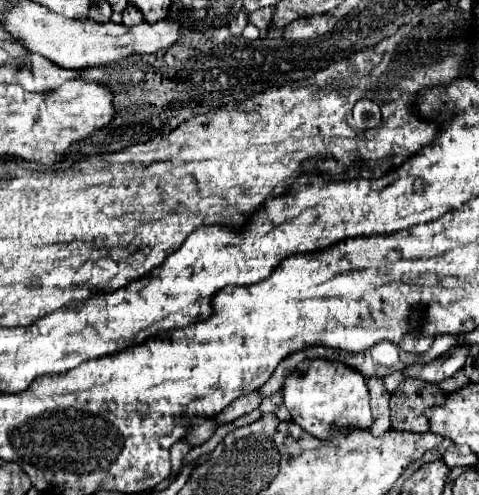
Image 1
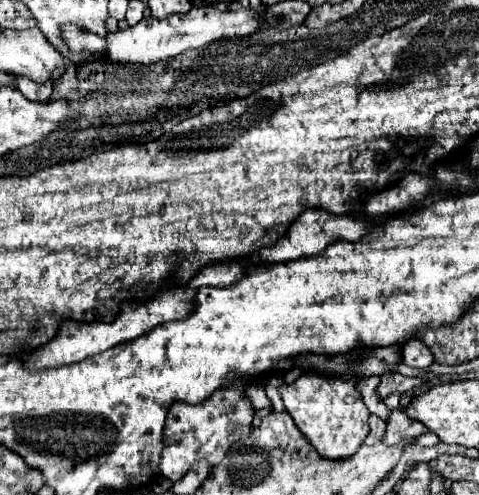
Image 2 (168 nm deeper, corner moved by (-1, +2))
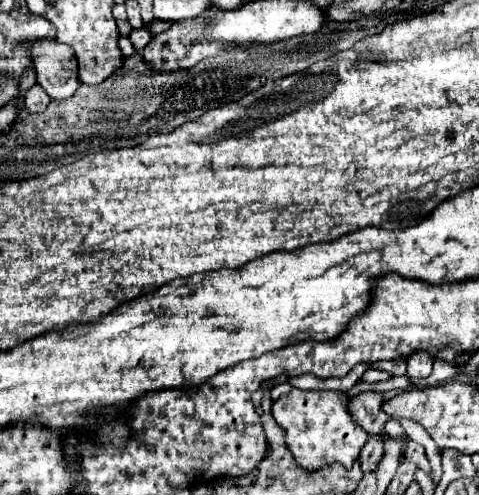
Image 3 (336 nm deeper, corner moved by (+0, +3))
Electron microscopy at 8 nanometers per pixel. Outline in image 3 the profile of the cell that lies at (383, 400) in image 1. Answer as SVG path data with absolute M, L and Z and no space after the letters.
M372 435L368 437L362 453L360 453L360 459L362 459L362 465L364 465L364 473L372 471L376 467L376 463L380 461L380 455L384 453L384 443L382 439L374 439Z

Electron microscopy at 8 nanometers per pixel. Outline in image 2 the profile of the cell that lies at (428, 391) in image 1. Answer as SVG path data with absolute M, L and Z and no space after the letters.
M399 408L389 416L389 426L383 442L387 446L403 446L405 442L419 438L423 432L427 432L427 428L417 420L409 420L409 416L405 416L405 408Z

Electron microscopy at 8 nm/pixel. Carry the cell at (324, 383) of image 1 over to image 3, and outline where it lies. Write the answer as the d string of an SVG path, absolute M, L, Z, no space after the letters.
M292 389L272 403L272 415L286 429L286 443L300 467L310 471L332 463L340 463L346 469L352 467L368 435L362 431L362 427L352 423L352 415L348 415L348 403L350 397L344 391L302 389Z

